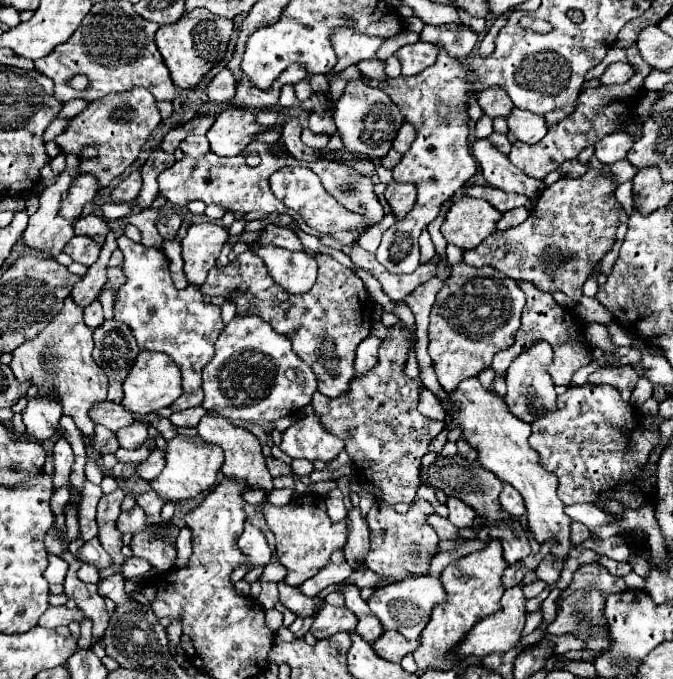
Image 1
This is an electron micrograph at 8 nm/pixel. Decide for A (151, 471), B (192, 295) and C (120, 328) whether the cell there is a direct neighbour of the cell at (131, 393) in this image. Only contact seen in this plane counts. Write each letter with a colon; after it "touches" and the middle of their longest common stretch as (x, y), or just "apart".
A: apart
B: touches (175, 365)
C: touches (127, 375)

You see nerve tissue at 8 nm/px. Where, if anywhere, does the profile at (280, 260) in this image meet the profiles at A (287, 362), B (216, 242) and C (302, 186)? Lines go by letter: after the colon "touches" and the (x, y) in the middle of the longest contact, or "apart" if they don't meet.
A: apart
B: apart
C: apart

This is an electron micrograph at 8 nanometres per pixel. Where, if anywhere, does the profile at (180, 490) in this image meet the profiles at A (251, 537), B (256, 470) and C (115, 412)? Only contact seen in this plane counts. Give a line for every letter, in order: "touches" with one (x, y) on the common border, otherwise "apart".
A: apart
B: touches (217, 445)
C: apart

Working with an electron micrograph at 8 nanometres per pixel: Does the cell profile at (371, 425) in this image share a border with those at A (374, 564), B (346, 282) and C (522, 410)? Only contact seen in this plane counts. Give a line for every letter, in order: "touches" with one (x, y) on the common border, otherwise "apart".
A: touches (385, 502)
B: touches (340, 393)
C: apart

